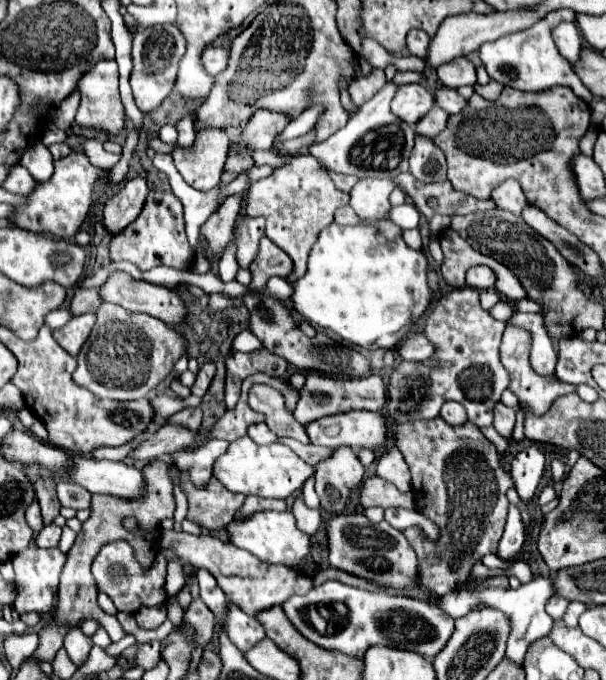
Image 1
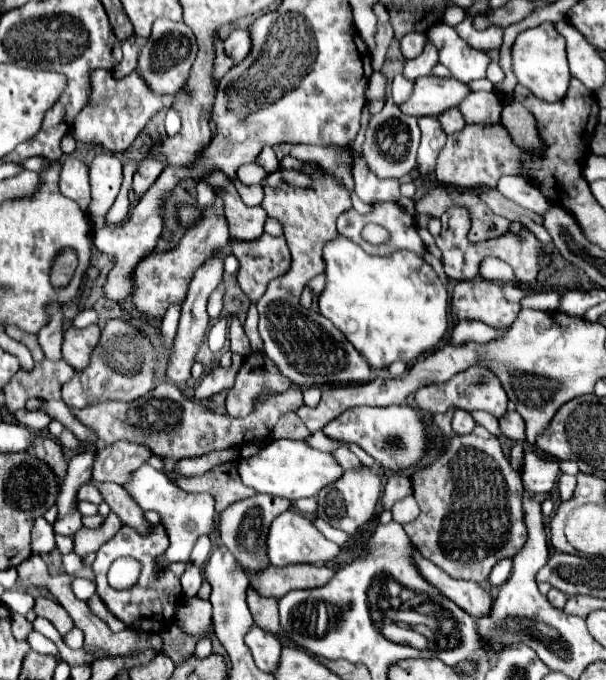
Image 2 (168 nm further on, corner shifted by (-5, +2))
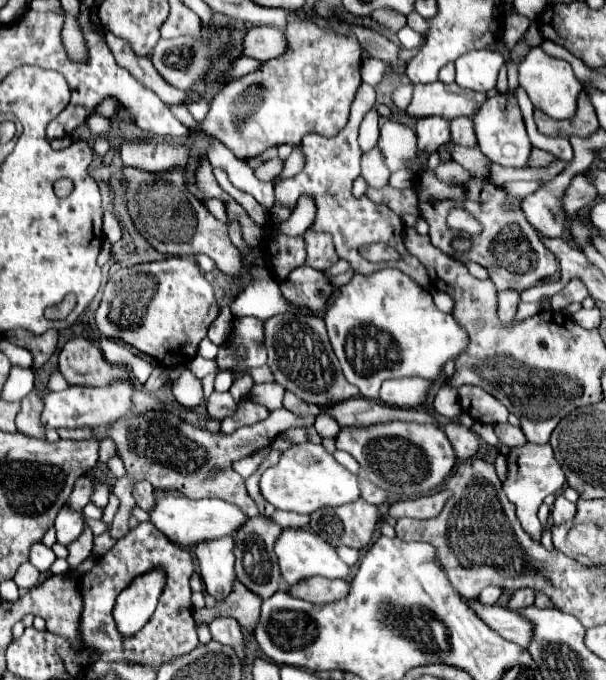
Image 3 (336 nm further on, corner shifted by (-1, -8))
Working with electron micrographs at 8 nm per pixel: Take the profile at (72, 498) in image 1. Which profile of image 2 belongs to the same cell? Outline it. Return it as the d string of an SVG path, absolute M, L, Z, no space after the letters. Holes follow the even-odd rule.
M83 484L83 488L79 488L79 492L77 492L77 500L87 500L93 504L99 504L103 498L97 488L91 488L91 484Z

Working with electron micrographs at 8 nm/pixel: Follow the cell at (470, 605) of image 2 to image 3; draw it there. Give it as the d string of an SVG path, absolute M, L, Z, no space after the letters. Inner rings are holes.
M473 602L469 606L485 620L487 626L491 626L495 632L499 632L505 640L517 642L523 648L529 646L529 642L533 638L531 620L527 620L519 612L511 612L509 608L503 608L499 604L483 606L479 602Z

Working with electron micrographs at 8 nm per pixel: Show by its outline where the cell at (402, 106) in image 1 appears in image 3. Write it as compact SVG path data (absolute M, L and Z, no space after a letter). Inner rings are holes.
M433 82L433 84L417 84L413 88L413 98L405 110L405 114L415 118L441 116L441 118L457 118L457 116L475 116L475 110L483 106L487 100L485 94L475 90L463 90L461 86Z

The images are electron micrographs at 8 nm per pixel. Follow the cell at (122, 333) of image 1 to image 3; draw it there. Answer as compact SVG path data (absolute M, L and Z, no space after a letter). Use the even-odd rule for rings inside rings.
M115 382L103 388L89 388L89 386L69 386L63 392L51 392L43 398L45 408L41 414L41 422L45 430L73 430L73 428L97 428L111 424L131 412L131 392L133 382Z

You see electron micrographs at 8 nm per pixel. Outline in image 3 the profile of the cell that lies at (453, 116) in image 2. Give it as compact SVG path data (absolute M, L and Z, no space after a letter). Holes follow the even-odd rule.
M453 118L451 120L451 140L455 144L469 146L469 148L475 148L477 146L471 118Z

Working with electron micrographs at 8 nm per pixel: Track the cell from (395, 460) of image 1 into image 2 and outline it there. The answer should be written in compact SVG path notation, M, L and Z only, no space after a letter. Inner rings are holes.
M411 494L401 500L401 502L397 502L391 512L393 512L393 520L397 520L401 524L407 524L407 522L411 522L419 515L420 509L414 496Z

